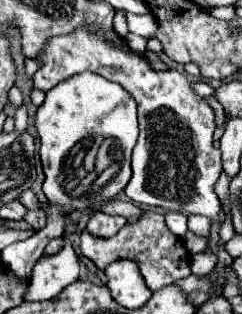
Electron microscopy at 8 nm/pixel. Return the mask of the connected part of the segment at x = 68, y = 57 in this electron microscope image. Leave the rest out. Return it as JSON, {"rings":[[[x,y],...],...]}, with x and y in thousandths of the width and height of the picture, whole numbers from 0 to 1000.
{"rings":[[[314,83],[289,108],[256,115],[215,115],[190,127],[174,166],[140,185],[165,217],[140,236],[140,280],[198,293],[223,280],[240,261],[372,223],[438,255],[488,261],[512,287],[537,293],[537,306],[570,331],[570,389],[579,389],[579,439],[554,465],[545,484],[545,567],[521,592],[521,624],[587,656],[636,656],[636,662],[678,662],[711,675],[752,675],[752,682],[835,682],[851,688],[876,713],[909,713],[909,637],[884,611],[893,573],[917,554],[917,516],[909,516],[909,471],[884,465],[884,350],[793,293],[785,280],[785,242],[727,229],[727,223],[636,223],[595,178],[554,172],[537,159],[512,159],[504,140],[479,140],[455,127],[413,89],[397,83]]]}

